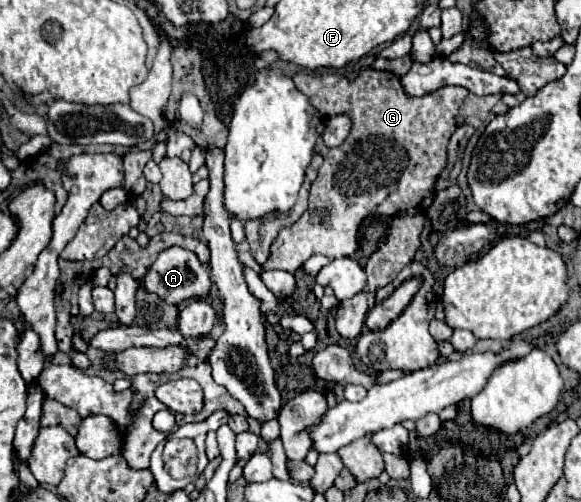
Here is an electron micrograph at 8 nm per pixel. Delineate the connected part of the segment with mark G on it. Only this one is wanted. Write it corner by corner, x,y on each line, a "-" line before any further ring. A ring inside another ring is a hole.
374,68
362,70
354,80
336,72
296,74
294,84
298,86
298,90
302,90
302,94
310,98
310,104
314,104
316,110
322,110
322,114
346,114
352,120
352,130
344,144
340,144
338,148
330,148
324,156
318,178
312,182
310,188
310,208
302,214
298,222
280,230
270,248
268,260
262,264
262,272
296,272
312,254
324,254
330,260
354,256
358,228
366,216
404,216
426,212
434,200
434,182
446,166
446,146
448,138
456,130
458,108
468,94
466,88
444,86
424,98
410,98
404,92
396,74
-
398,146
406,152
406,160
402,162
398,162

